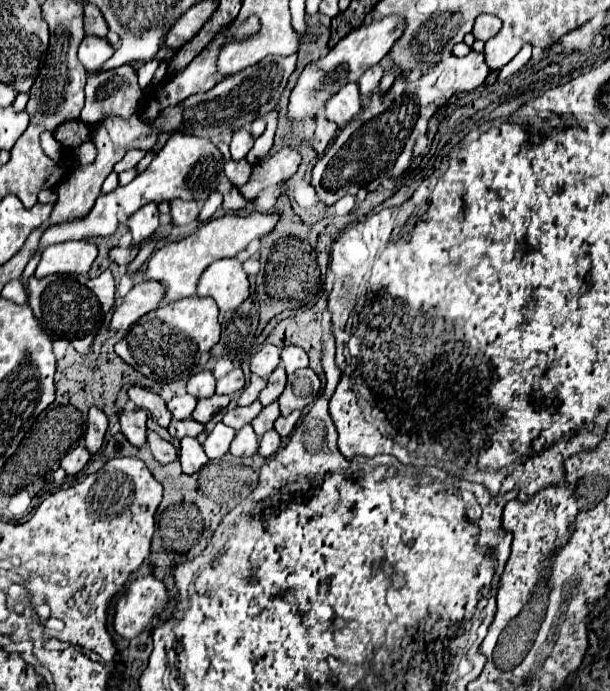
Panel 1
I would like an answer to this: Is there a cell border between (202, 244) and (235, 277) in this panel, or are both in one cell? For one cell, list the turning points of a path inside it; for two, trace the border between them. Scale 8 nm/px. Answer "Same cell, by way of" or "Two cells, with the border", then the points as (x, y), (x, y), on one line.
Two cells, with the border (196, 295), (200, 275), (202, 275), (208, 265), (211, 265), (218, 259), (236, 256)

